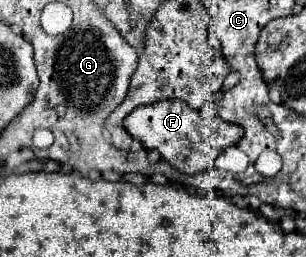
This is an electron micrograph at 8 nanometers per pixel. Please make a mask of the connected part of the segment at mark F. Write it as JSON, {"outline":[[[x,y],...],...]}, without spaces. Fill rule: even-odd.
{"outline":[[[161,100],[149,106],[137,106],[125,118],[125,128],[133,138],[141,140],[147,150],[159,150],[161,158],[183,174],[197,174],[213,168],[217,156],[225,148],[237,144],[243,136],[243,128],[239,124],[203,116],[199,110],[193,110],[183,100]]]}

